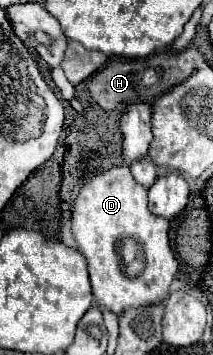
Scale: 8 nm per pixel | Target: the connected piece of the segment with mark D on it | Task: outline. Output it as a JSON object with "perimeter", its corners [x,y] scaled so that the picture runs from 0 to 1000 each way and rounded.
{"perimeter":[[[606,473],[493,479],[380,530],[333,608],[333,654],[418,738],[437,834],[465,862],[577,890],[606,868],[718,862],[784,839],[840,749],[793,687],[793,625],[690,592],[690,530],[634,513]]]}

